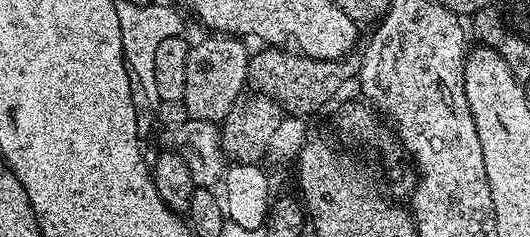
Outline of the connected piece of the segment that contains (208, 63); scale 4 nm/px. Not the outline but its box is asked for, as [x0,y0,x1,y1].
[181,38,251,124]

